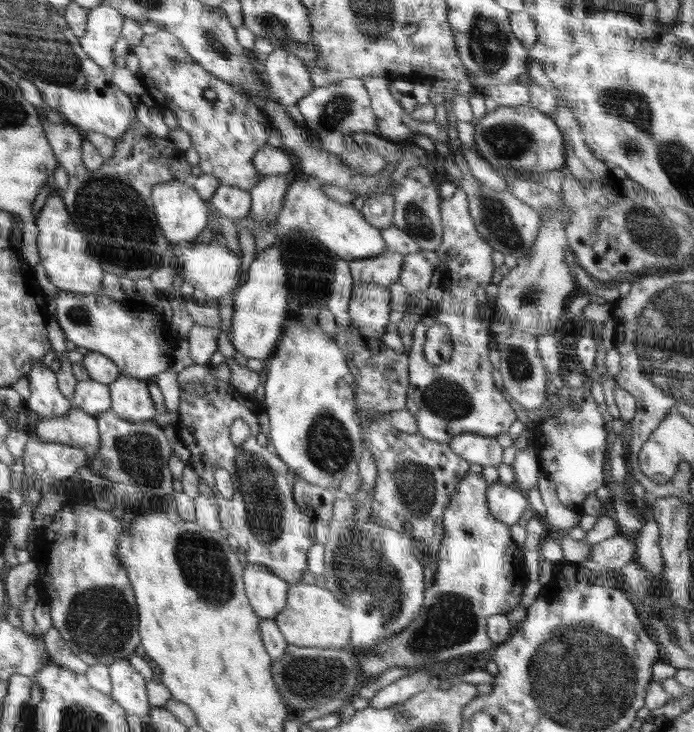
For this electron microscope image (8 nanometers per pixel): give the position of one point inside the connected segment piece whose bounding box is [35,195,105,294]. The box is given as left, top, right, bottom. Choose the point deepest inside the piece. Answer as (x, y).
(63, 250)

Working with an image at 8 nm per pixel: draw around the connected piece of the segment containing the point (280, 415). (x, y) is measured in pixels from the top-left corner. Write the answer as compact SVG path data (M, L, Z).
M288 320L288 323L288 326L283 331L283 335L279 338L278 347L266 363L268 375L266 376L267 381L264 385L264 400L265 411L267 412L270 425L268 438L270 438L270 442L274 445L278 456L288 465L288 468L292 468L292 473L296 475L296 479L302 478L312 485L326 489L339 487L340 483L342 483L342 478L348 474L358 473L358 463L361 460L361 452L364 447L362 444L361 428L354 415L354 412L357 410L354 396L355 378L349 371L346 359L334 337L329 337L327 334L324 334L320 326L307 328L304 325L300 325L299 321L294 322Z

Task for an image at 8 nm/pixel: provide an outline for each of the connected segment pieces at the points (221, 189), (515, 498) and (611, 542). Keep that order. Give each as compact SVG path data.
M220 184L208 201L233 219L244 218L251 212L251 194L235 186Z
M492 484L487 489L486 499L492 517L508 526L517 524L528 508L526 493L519 491L515 485Z
M621 534L591 546L588 560L611 569L622 568L634 560L636 546L632 538Z

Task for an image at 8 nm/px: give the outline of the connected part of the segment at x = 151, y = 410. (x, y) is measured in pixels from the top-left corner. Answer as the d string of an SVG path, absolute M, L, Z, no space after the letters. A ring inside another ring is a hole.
M120 375L114 382L107 384L110 393L111 407L120 418L130 422L151 420L157 411L148 392L146 380Z

